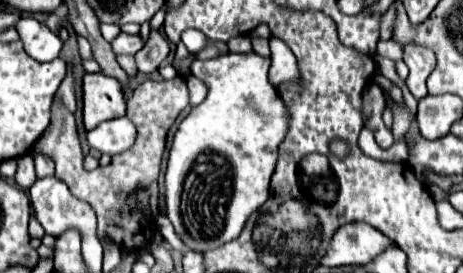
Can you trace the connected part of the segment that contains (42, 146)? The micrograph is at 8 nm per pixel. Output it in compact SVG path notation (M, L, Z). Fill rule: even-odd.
M175 76L173 80L161 80L161 82L145 80L143 84L139 84L133 90L131 98L127 100L127 118L131 118L137 126L135 146L123 154L113 156L111 164L99 170L85 170L75 118L67 114L67 110L59 110L53 104L51 126L45 130L39 142L35 142L33 150L51 154L51 158L55 160L55 178L65 182L69 192L77 200L83 200L93 208L93 212L97 214L97 238L103 244L115 244L119 250L137 252L145 248L147 232L151 242L153 234L157 232L157 226L147 216L145 206L137 194L139 190L149 188L153 182L157 182L161 172L167 132L171 130L173 122L187 104L189 104L189 90L183 76Z

